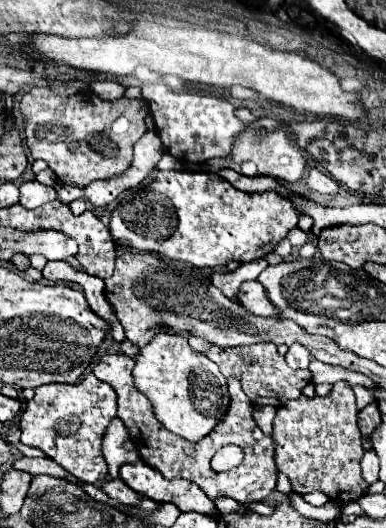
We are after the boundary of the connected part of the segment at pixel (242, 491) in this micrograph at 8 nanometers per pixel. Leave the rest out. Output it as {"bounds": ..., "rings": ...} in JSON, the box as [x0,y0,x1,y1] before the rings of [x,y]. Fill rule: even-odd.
{"bounds":[92,353,278,503],"rings":[[[110,353],[110,355],[100,357],[100,361],[94,365],[92,373],[100,381],[112,385],[112,389],[116,391],[116,395],[118,395],[118,417],[124,421],[126,429],[130,431],[130,439],[132,439],[134,447],[138,449],[138,453],[142,455],[144,463],[158,469],[162,473],[162,477],[166,477],[166,479],[178,479],[180,477],[180,479],[194,481],[212,501],[216,497],[232,497],[240,503],[246,503],[246,501],[250,503],[250,501],[262,501],[266,495],[270,495],[274,491],[276,479],[278,479],[278,471],[276,471],[276,465],[274,465],[276,443],[270,435],[264,435],[260,431],[260,427],[256,425],[256,421],[252,417],[254,405],[250,403],[250,399],[242,391],[238,379],[228,379],[230,405],[228,405],[222,421],[204,439],[200,439],[198,443],[192,443],[192,441],[186,441],[186,439],[170,433],[154,417],[152,403],[134,385],[132,369],[134,369],[132,357]],[[224,445],[242,447],[244,459],[236,469],[232,469],[228,473],[216,473],[216,471],[210,469],[210,459]]]}

